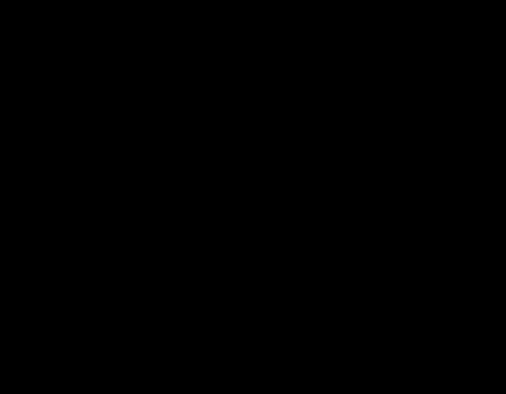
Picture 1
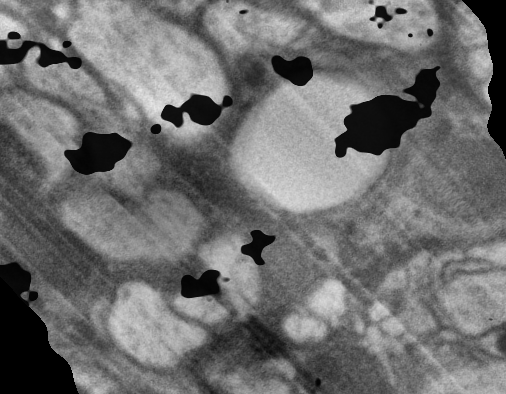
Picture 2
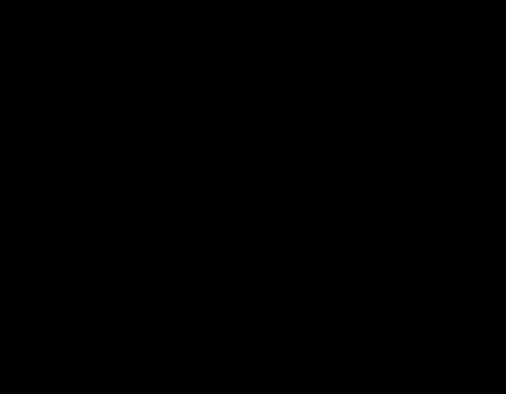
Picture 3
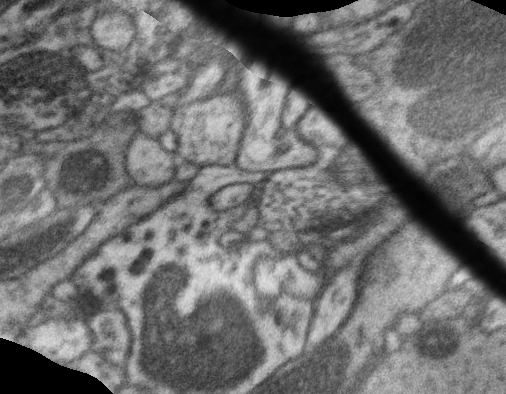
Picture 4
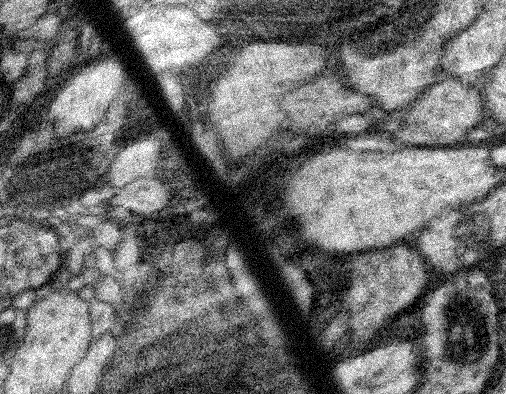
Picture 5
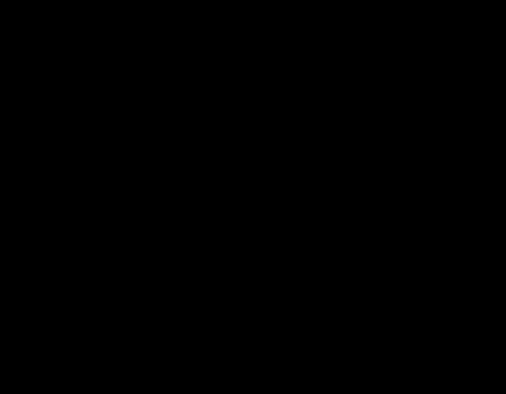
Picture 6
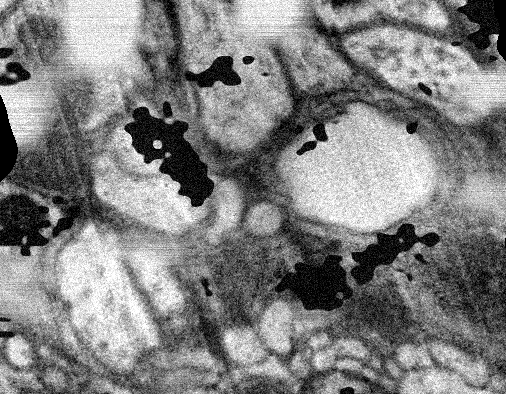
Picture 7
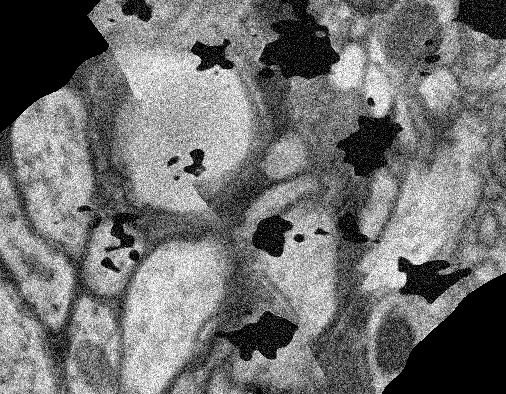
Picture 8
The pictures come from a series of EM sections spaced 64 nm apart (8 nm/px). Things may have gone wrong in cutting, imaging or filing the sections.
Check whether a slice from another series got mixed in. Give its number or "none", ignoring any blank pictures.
4

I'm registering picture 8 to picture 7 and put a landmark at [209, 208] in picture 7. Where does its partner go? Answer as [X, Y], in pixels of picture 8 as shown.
[288, 211]

